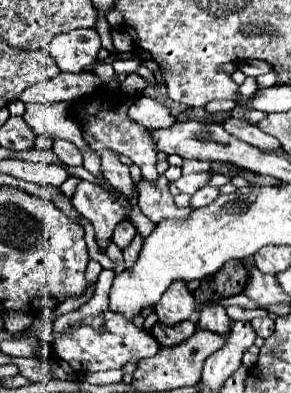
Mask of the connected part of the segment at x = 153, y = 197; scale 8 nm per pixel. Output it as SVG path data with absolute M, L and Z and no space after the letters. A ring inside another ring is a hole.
M160 176L156 182L142 178L136 182L136 190L142 214L148 216L154 224L164 218L186 218L190 214L190 208L176 208L174 198L168 190L168 180L164 176Z

